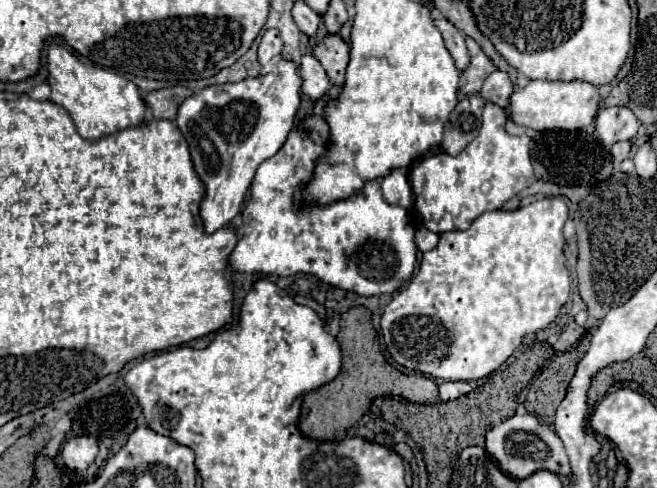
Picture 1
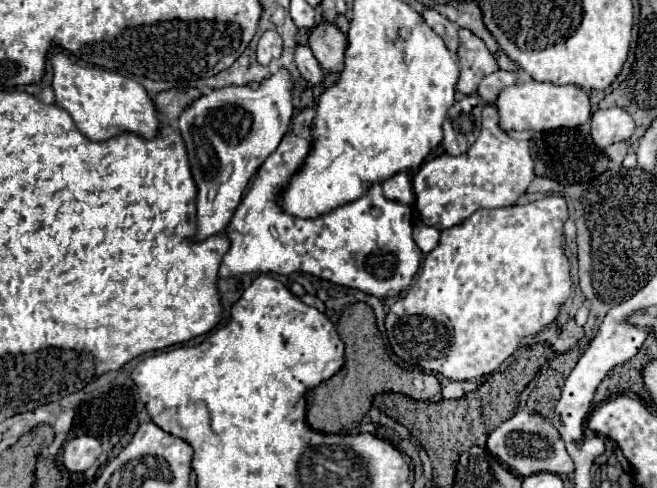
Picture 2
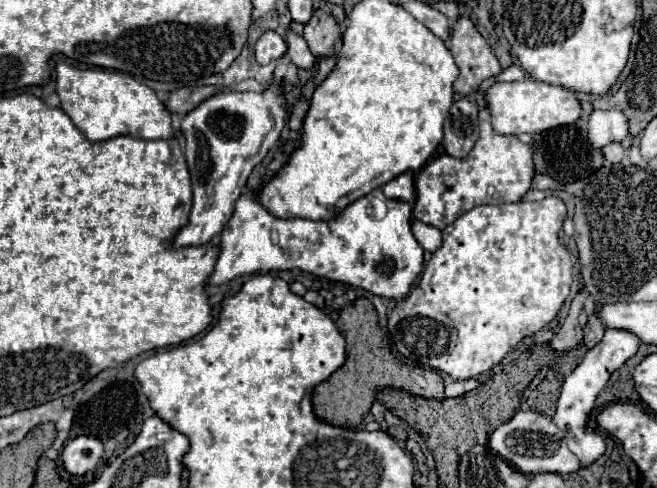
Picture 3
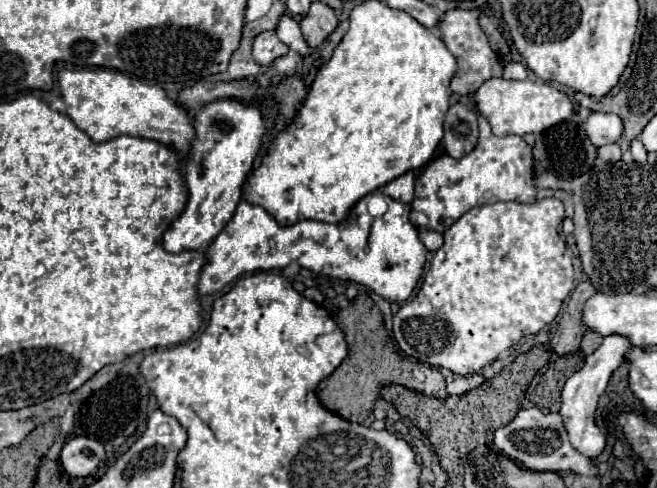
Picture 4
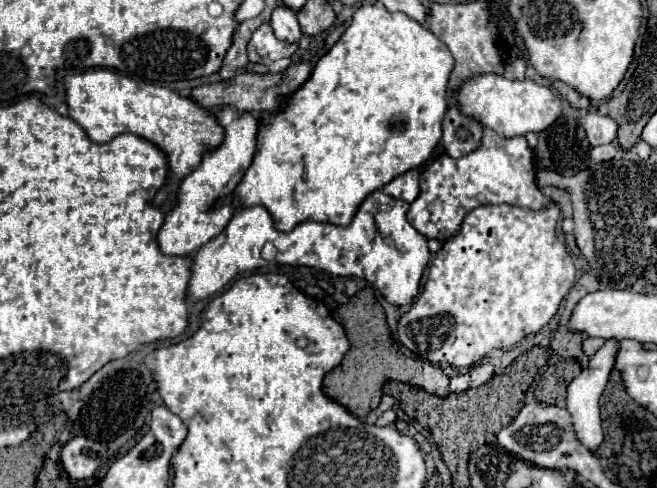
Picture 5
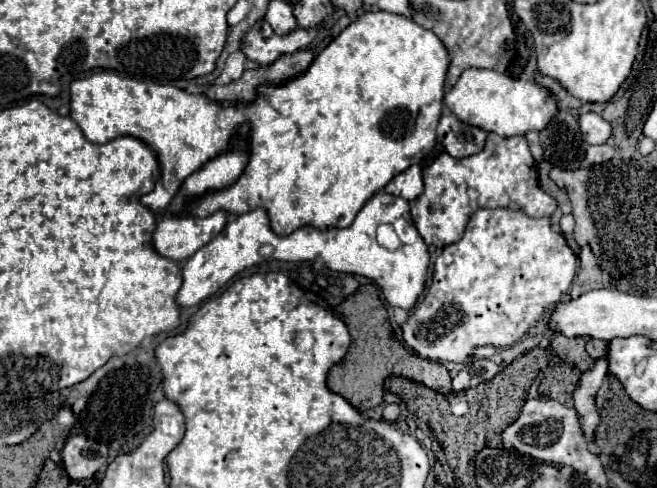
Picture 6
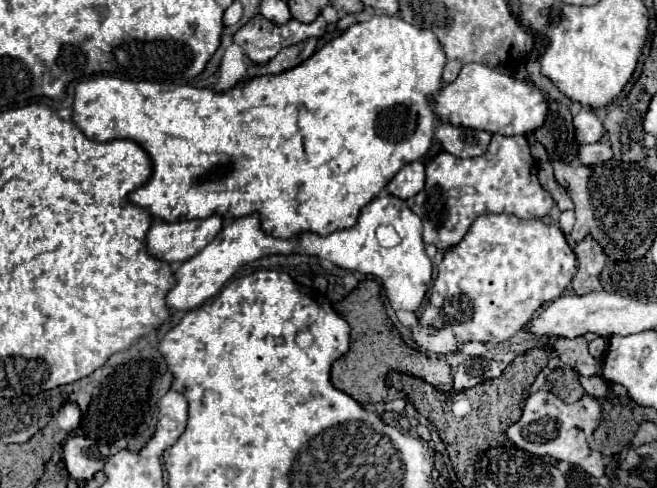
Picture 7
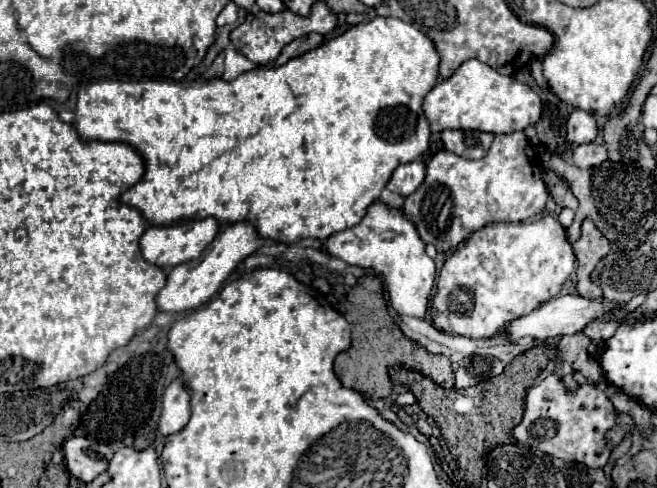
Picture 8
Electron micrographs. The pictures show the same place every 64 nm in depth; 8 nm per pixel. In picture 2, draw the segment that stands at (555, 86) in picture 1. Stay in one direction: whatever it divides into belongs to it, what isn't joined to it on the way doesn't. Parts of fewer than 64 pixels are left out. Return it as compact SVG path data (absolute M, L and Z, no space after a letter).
M528 80L524 84L514 84L506 88L496 100L500 110L500 128L502 130L554 130L554 128L576 128L592 118L592 100L590 90L580 86L560 86L552 82Z

